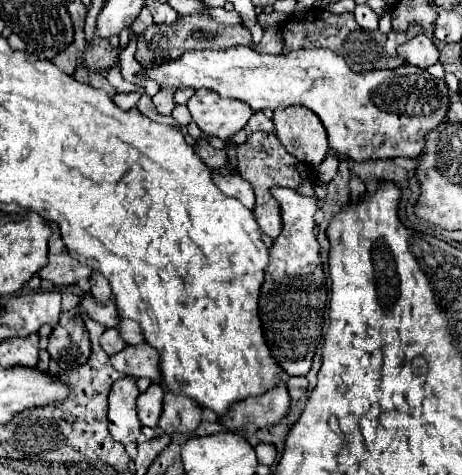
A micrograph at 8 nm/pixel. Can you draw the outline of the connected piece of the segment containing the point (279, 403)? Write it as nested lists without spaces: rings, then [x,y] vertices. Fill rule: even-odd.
[[[277,382],[261,396],[249,396],[241,402],[235,402],[223,416],[219,416],[219,422],[229,430],[239,430],[247,422],[255,422],[259,428],[263,428],[279,422],[287,414],[289,406],[291,400],[285,382]]]

